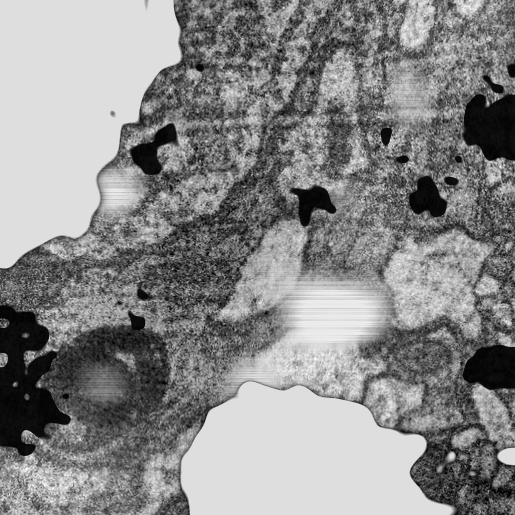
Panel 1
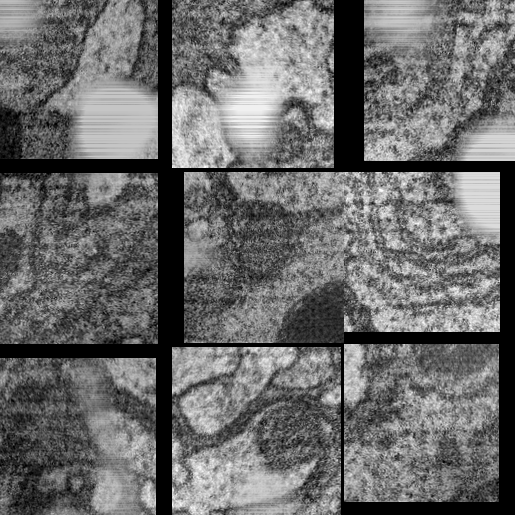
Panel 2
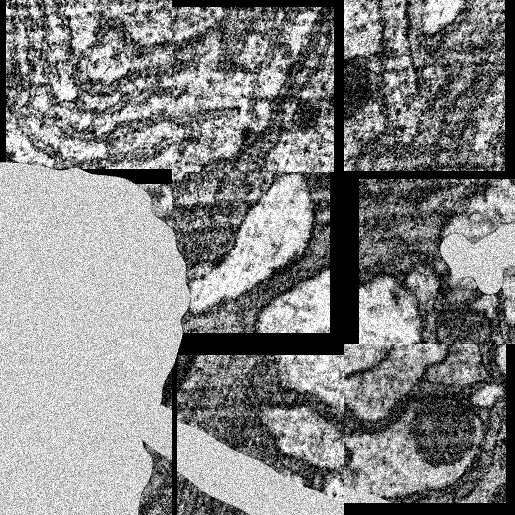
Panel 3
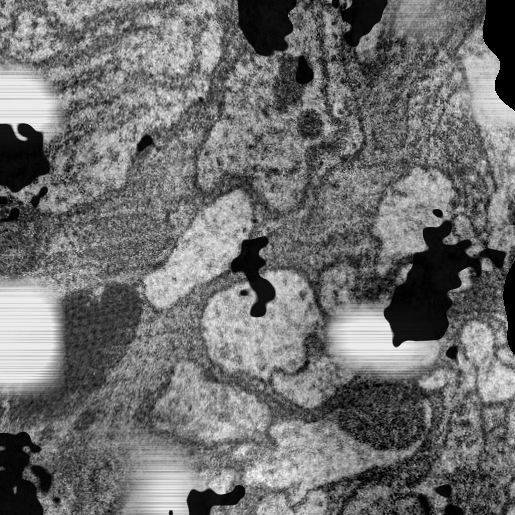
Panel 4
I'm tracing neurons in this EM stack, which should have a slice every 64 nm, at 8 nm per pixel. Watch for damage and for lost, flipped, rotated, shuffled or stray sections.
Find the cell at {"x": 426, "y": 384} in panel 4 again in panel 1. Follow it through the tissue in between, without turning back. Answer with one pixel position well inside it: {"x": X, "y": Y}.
{"x": 469, "y": 438}

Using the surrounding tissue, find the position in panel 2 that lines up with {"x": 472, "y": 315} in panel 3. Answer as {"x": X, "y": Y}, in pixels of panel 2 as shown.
{"x": 280, "y": 128}

